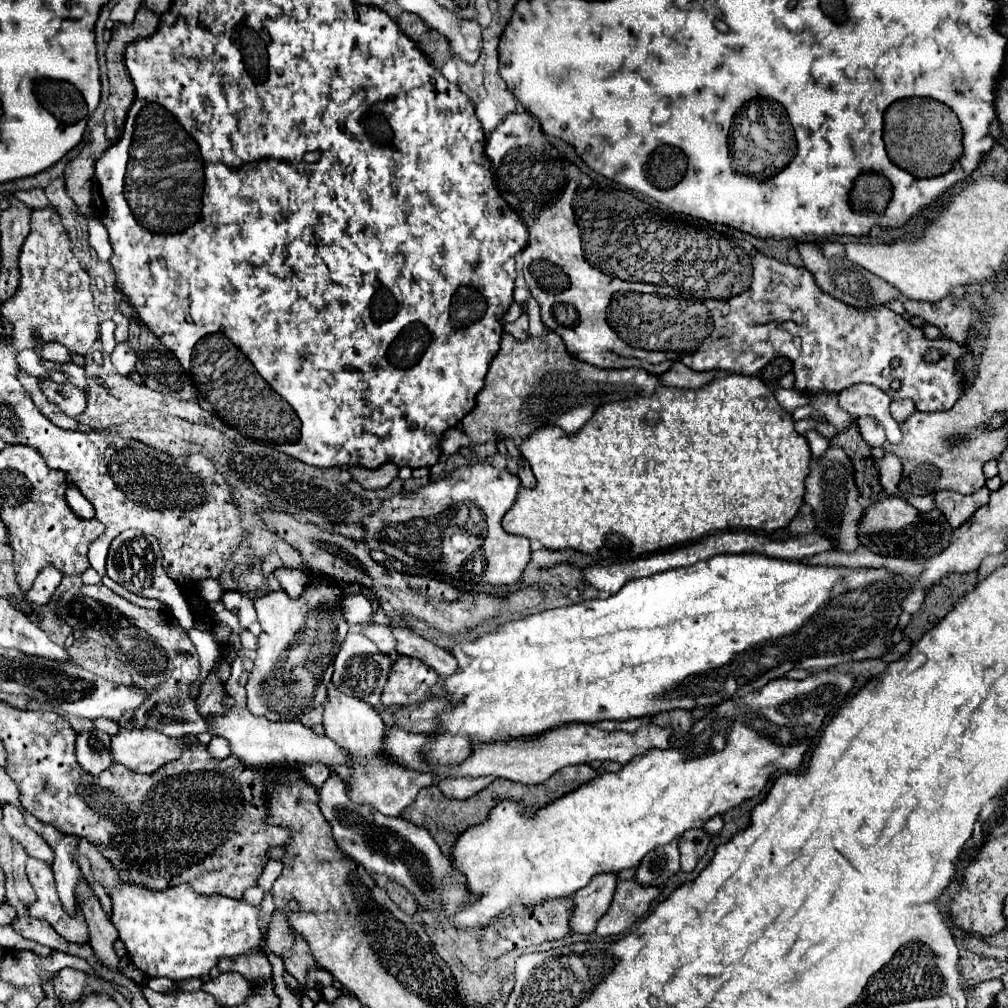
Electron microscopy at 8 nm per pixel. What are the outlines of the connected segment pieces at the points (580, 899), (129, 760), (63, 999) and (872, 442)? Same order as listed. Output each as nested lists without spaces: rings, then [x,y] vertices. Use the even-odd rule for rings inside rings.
[[[593,876],[593,880],[575,892],[575,912],[571,918],[573,934],[591,934],[599,918],[609,910],[613,892],[617,886],[617,876]]]
[[[121,728],[119,734],[111,738],[111,752],[115,764],[123,764],[125,768],[139,774],[151,774],[163,764],[179,758],[183,748],[195,742],[197,742],[195,736],[169,738],[163,732],[151,728],[143,730]]]
[[[65,968],[57,972],[57,976],[53,978],[53,984],[55,984],[55,994],[63,1006],[75,1004],[85,994],[87,974],[75,968]]]
[[[873,416],[859,418],[857,424],[859,424],[859,430],[861,430],[861,436],[865,438],[865,442],[867,442],[869,446],[883,446],[883,442],[885,442],[885,432],[883,432],[883,428],[879,426],[879,422],[873,420]]]

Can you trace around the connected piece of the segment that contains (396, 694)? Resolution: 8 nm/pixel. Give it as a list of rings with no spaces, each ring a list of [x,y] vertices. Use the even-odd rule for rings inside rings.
[[[399,656],[391,668],[381,702],[389,706],[427,700],[431,696],[431,686],[437,682],[437,678],[439,676],[435,674],[435,670],[425,666],[421,660]]]

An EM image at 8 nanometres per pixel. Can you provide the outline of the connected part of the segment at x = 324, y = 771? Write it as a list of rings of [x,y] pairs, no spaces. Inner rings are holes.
[[[307,764],[301,766],[299,772],[305,776],[305,780],[309,780],[317,788],[321,788],[321,784],[331,776],[331,770],[325,764]]]

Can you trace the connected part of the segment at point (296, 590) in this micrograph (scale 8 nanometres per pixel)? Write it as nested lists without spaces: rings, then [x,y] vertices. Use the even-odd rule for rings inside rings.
[[[279,568],[279,570],[275,570],[275,576],[279,578],[279,582],[283,584],[283,590],[287,590],[287,594],[289,594],[289,596],[299,598],[299,594],[303,592],[301,588],[305,586],[305,580],[307,580],[307,572]]]

